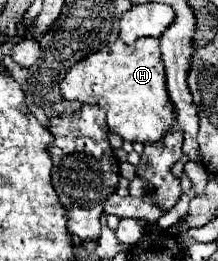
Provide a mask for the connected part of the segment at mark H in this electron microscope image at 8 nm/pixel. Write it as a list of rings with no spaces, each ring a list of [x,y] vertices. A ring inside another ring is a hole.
[[[141,38],[131,46],[117,40],[97,54],[83,58],[65,74],[61,96],[65,100],[79,100],[103,108],[107,114],[107,128],[129,142],[157,142],[173,124],[173,106],[165,88],[159,38]]]

